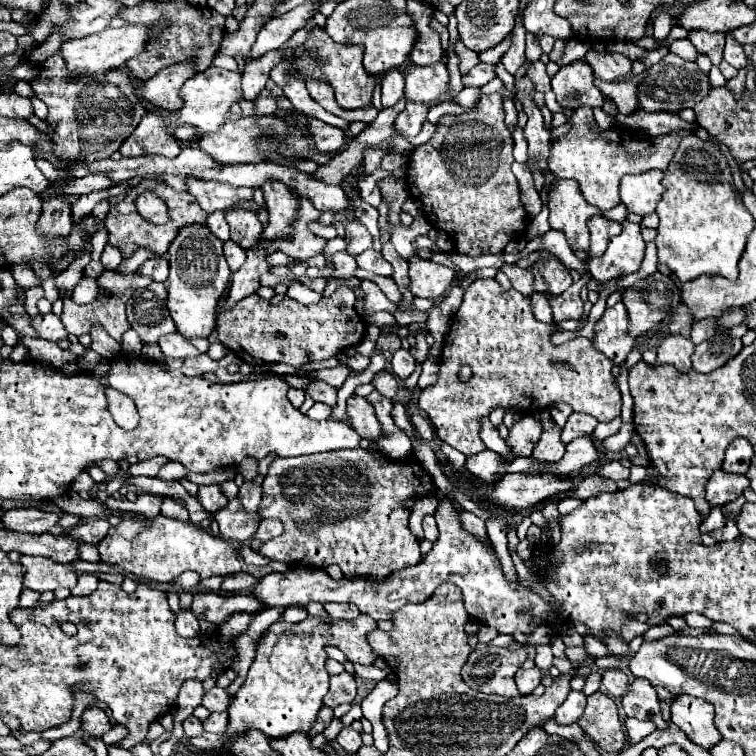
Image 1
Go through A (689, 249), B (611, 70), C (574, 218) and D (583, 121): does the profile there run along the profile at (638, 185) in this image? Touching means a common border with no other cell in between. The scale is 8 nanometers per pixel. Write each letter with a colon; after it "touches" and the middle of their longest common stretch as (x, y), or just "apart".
A: touches (663, 191)
B: apart
C: apart
D: touches (635, 174)

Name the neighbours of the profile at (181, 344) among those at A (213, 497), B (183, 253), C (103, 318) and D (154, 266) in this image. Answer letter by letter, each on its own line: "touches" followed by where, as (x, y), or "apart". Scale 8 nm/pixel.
A: apart
B: touches (182, 335)
C: apart
D: apart

